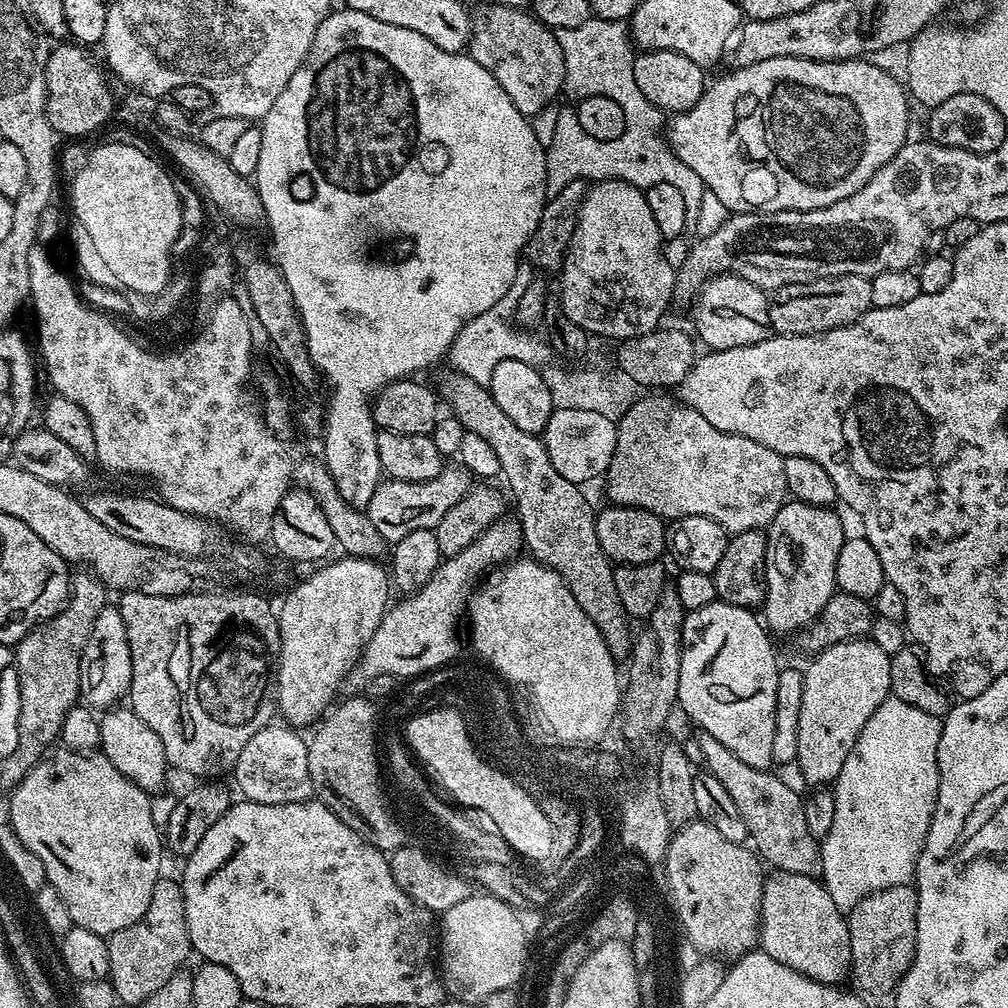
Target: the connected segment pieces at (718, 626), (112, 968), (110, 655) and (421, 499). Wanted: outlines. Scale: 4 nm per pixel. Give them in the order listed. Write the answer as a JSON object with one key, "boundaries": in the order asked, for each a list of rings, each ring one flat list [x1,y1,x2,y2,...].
{"boundaries":[[[717,602,702,606,702,610,687,613,680,635,682,666,678,674,679,711,684,711,697,725,699,731,714,734,726,750,738,754,746,766,765,770,773,767,774,754,774,690,778,686,781,665,776,664,776,652,772,649,773,637,755,611]],[[161,880,154,886,154,894,150,894,150,906,146,906,146,914,134,922,134,926,126,926,126,930,118,930,113,936,107,937,108,957,108,980,111,981,116,992,117,1001,123,1004,143,1005,149,1000,170,978,178,971,181,971,183,962,192,952,192,943,188,937,186,926,186,902,184,901,184,889,181,882]],[[106,606,102,614,98,614,98,622,94,622,94,630,84,647,84,657,80,663,80,694,83,703,93,710,111,709,127,697,131,684,132,663,126,626,122,622,119,607]],[[445,466,438,478,430,478,426,482,402,482,384,478,374,490,374,498,370,498,366,513,371,522,374,522,375,529,382,534,382,538,386,542,395,542,406,538,410,530,436,529,446,510,450,510,454,502,462,502,469,487,470,473,459,466]]]}

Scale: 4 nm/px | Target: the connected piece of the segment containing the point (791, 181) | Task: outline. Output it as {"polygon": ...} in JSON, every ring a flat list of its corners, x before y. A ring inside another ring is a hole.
{"polygon":[[766,58,766,62,754,62,754,66,745,68,736,68,725,74,721,80,716,80,707,85,702,98,689,112,681,112,675,117,676,120,670,124,670,143,672,153,682,162,698,174,698,178,703,182,705,189,712,191,718,196,729,210,729,213,738,212,809,212,830,206,842,198,850,198,898,150,903,148,908,136,908,104,910,105,910,96,906,91,905,85,900,84,884,68,879,68,876,64,867,64,869,61,864,58,855,60,803,60,802,58]]}

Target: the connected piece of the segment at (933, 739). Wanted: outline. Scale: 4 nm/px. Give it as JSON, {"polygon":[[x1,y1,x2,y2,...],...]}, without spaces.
{"polygon":[[889,695,878,710,870,714,870,722,866,722,858,734,858,742,854,742,854,750,850,750,850,758,846,758,846,766,842,766,834,782,834,824,820,844,822,883,840,912,850,913,862,898,886,890,886,886,907,884,915,877,916,863,922,854,938,798,941,723,941,717,926,714,926,710,918,710,918,706,910,706,910,702]]}

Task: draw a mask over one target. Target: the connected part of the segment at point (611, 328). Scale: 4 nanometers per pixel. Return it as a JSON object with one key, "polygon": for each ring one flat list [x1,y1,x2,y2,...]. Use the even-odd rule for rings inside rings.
{"polygon":[[601,180,593,183,587,189,584,201,580,203,580,211,576,214,576,229,572,235,571,244,567,245,566,255,562,261,562,271,559,273,559,275,561,274,560,281,558,281,560,305,566,314,566,318,570,318,570,322,582,326,582,330,593,337,609,336,613,342,619,342,621,340,629,340,632,336,641,336,647,332,654,332,661,327,663,320,660,319,663,318,664,311,668,308,668,303,673,303,676,291,677,269,675,267,672,268,671,262,664,257,663,246,665,247,665,245,662,243,658,225,654,222,654,214,650,214,650,206,646,206,644,193,645,189,636,188,627,184,624,180]]}

